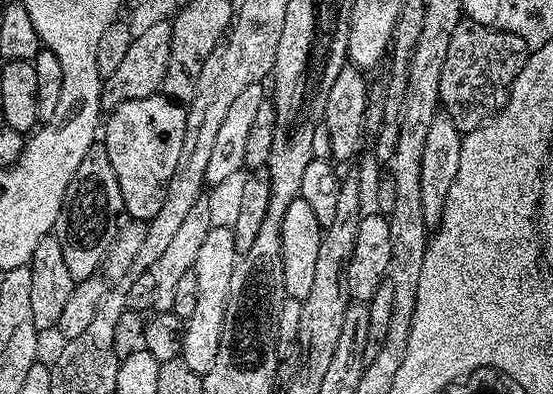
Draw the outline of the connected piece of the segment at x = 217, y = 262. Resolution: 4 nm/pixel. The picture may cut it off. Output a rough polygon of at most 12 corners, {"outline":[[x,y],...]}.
{"outline":[[214,227],[193,270],[197,304],[181,356],[205,376],[219,351],[239,258],[234,233]]}

